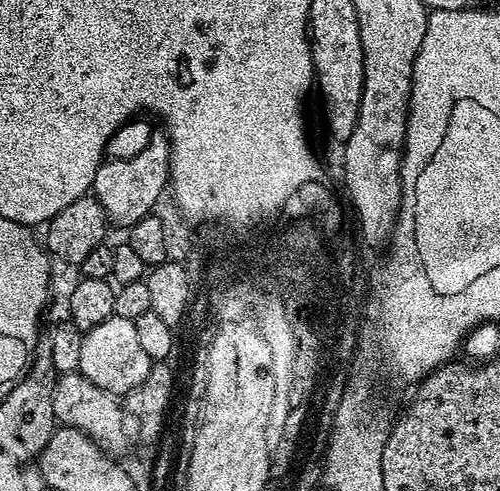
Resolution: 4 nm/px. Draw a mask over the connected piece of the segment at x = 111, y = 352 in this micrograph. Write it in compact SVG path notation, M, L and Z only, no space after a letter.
M112 315L110 319L101 321L101 325L86 331L82 338L77 370L79 374L89 377L93 385L116 397L126 397L130 391L137 389L137 385L141 385L141 381L145 381L145 377L149 377L153 362L143 346L140 346L134 319Z

